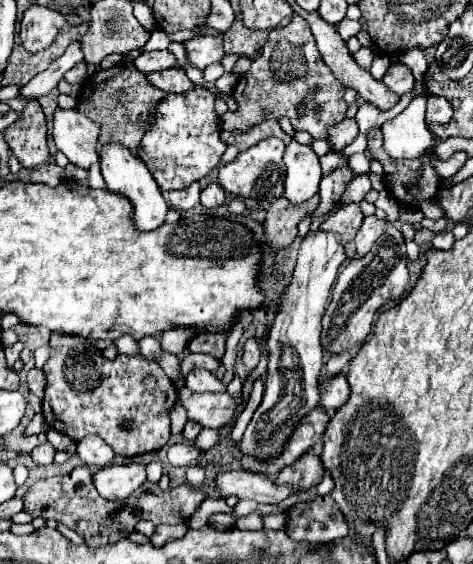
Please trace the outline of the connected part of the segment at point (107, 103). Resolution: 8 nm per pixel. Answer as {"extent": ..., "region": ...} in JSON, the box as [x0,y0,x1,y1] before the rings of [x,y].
{"extent":[78,60,164,154],"region":[[[122,60],[110,70],[98,70],[96,74],[88,76],[82,92],[78,94],[78,110],[100,124],[100,144],[120,142],[132,154],[136,154],[142,136],[154,122],[154,108],[162,96],[164,92],[152,86],[146,76],[136,70],[134,62]]]}

